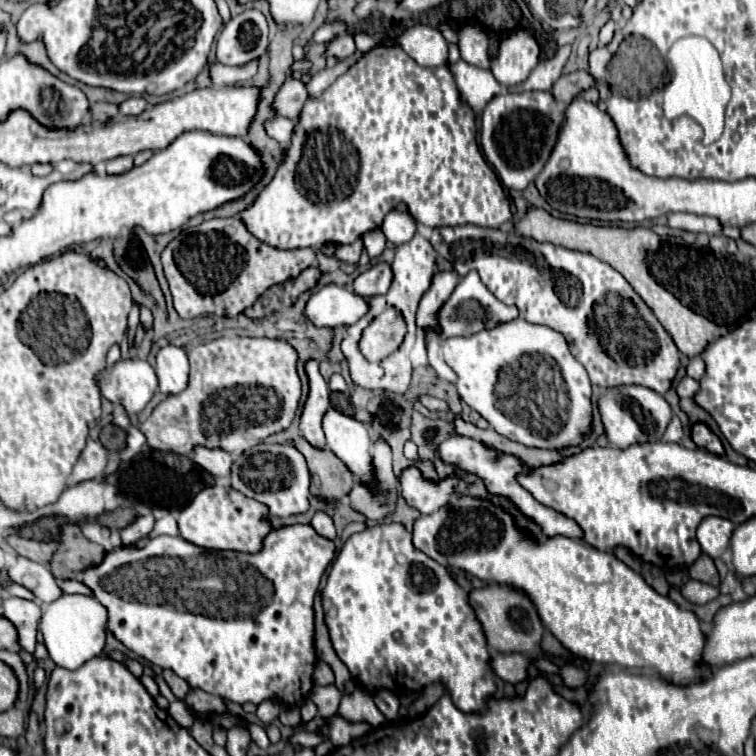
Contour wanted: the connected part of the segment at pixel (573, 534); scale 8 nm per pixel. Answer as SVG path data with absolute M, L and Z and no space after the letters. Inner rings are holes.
M453 434L453 436L447 436L445 440L441 440L437 446L435 446L435 454L449 466L455 466L455 468L461 468L463 472L467 474L475 474L479 476L483 482L485 482L485 488L489 494L495 494L495 496L503 496L507 498L525 518L529 518L531 522L535 522L543 536L545 538L551 538L551 536L567 536L567 538L575 538L575 540L583 540L583 530L577 526L577 522L573 522L571 518L555 512L553 508L547 508L543 506L541 502L537 502L519 482L517 482L517 476L519 474L529 474L531 468L527 464L523 464L519 458L515 458L513 454L505 454L505 452L497 452L489 446L485 446L483 442L479 440L473 440L469 436L461 436L461 434Z

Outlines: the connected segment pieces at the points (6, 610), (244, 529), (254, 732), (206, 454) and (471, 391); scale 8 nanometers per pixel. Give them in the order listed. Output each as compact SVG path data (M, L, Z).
M7 596L3 602L3 616L11 620L19 632L19 644L23 650L33 652L37 644L37 626L41 620L41 606L33 600Z
M209 486L205 490L201 490L179 516L181 536L185 540L193 542L195 546L209 548L209 550L235 550L235 552L255 554L257 550L261 550L261 542L265 540L265 534L271 532L271 528L273 528L273 524L269 518L269 508L253 498L245 498L245 494L233 490L231 486Z
M249 724L249 732L251 732L253 742L255 742L259 748L267 748L267 746L269 746L269 738L267 738L267 734L265 734L265 730L263 730L261 726Z
M195 448L193 452L193 462L205 468L213 476L223 476L229 478L229 470L233 466L233 456L227 454L225 450L209 450L209 448Z
M523 316L515 318L513 322L501 324L493 330L483 330L477 332L473 336L467 338L447 338L443 344L443 352L445 352L445 362L457 372L457 392L461 396L461 400L465 400L473 410L477 410L495 432L499 432L501 436L519 442L523 446L533 446L533 448L547 448L547 450L561 450L561 448L571 448L571 446L579 446L587 434L591 432L591 422L593 422L593 406L591 406L591 380L587 376L587 370L571 356L565 338L561 338L561 334L557 334L555 330L549 330L549 326L539 326L539 324L531 324L527 322Z

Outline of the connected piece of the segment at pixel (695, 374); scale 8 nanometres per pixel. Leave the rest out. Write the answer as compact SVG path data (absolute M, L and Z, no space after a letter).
M701 356L691 358L691 362L689 362L689 366L687 366L687 374L689 374L691 378L695 378L695 380L703 378L703 374L705 374L705 360L703 360Z

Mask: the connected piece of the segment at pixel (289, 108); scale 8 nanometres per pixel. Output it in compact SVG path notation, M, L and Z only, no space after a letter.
M287 76L285 86L281 88L281 92L275 98L275 110L279 116L285 118L297 118L303 104L307 100L307 88L303 82Z

